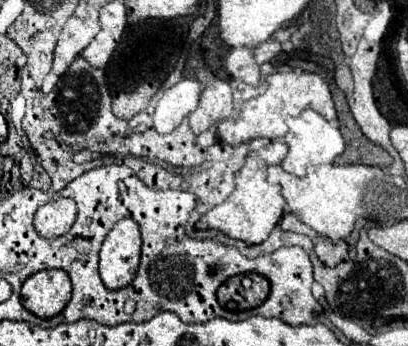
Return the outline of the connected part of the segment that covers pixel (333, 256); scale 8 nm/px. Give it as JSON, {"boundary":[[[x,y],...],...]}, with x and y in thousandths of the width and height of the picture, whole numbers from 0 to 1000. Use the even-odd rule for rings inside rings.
{"boundary":[[[782,682],[772,694],[772,734],[801,769],[826,769],[836,757],[836,746],[846,740],[846,728],[836,723],[836,711],[816,705],[806,688],[792,688],[792,682]]]}

